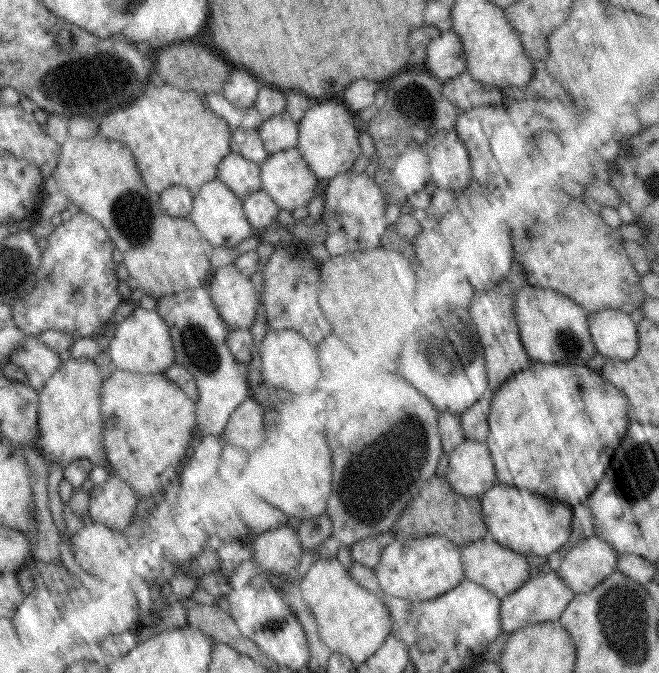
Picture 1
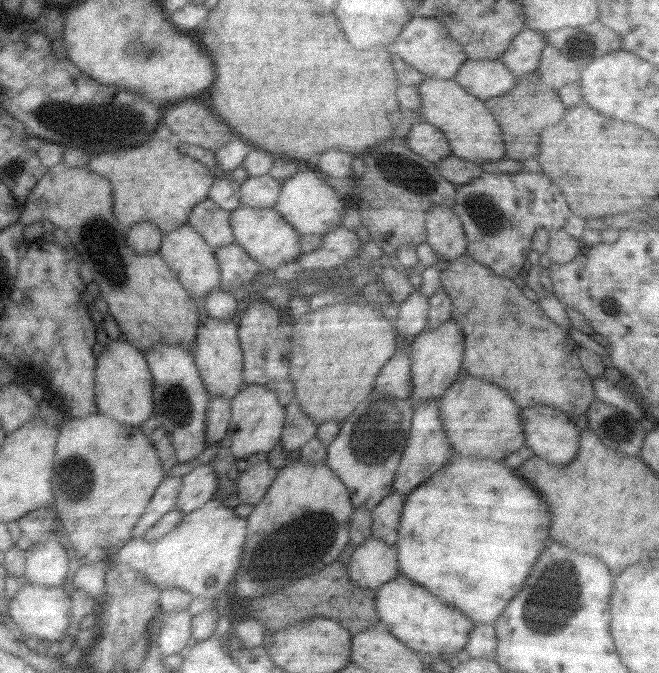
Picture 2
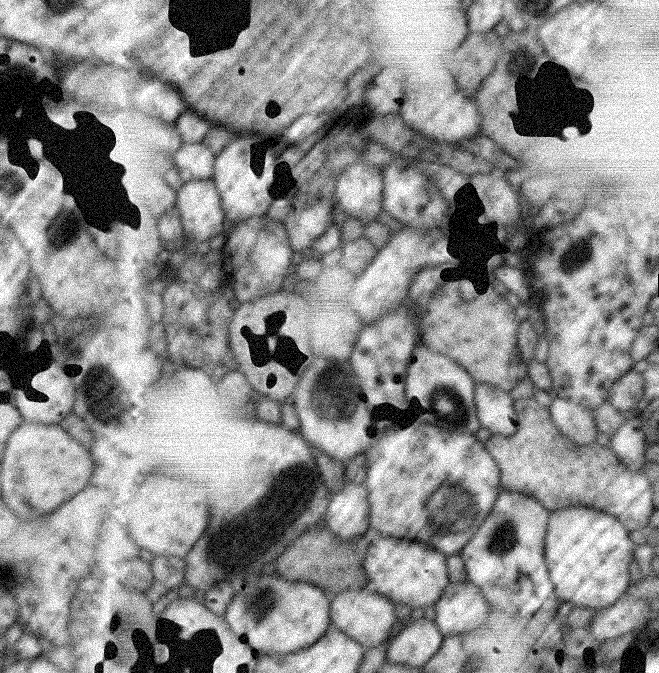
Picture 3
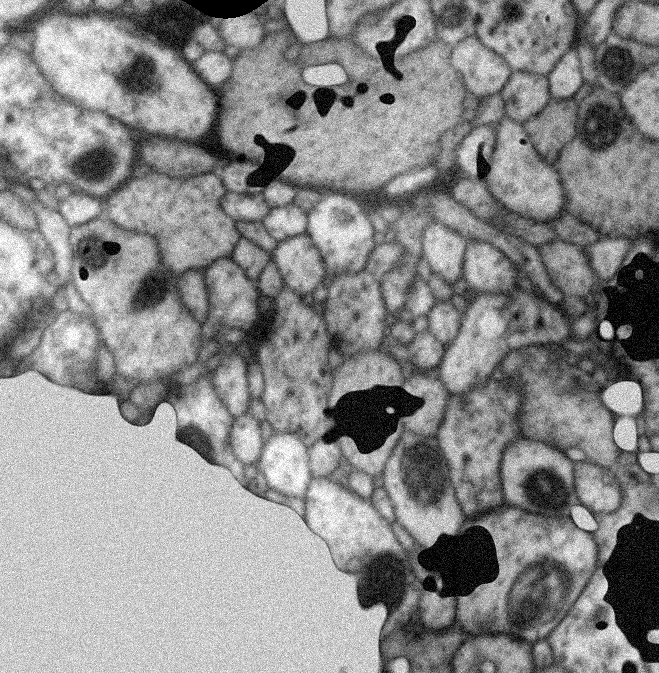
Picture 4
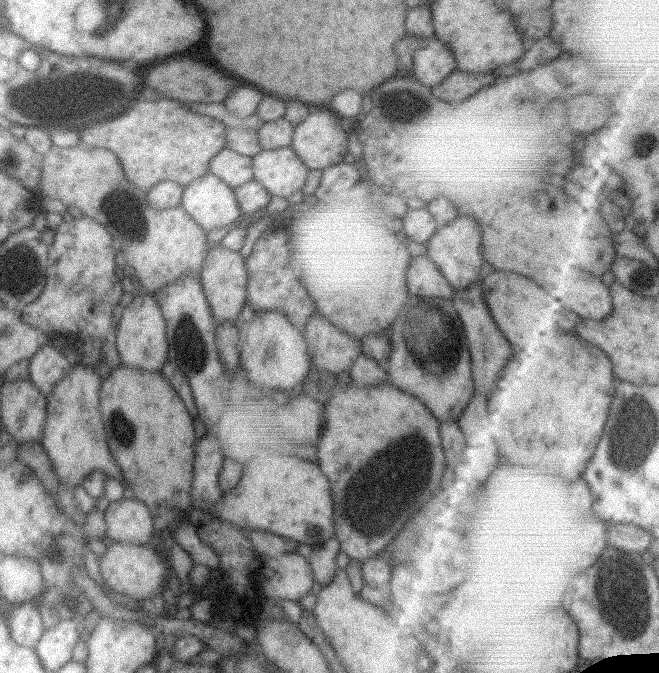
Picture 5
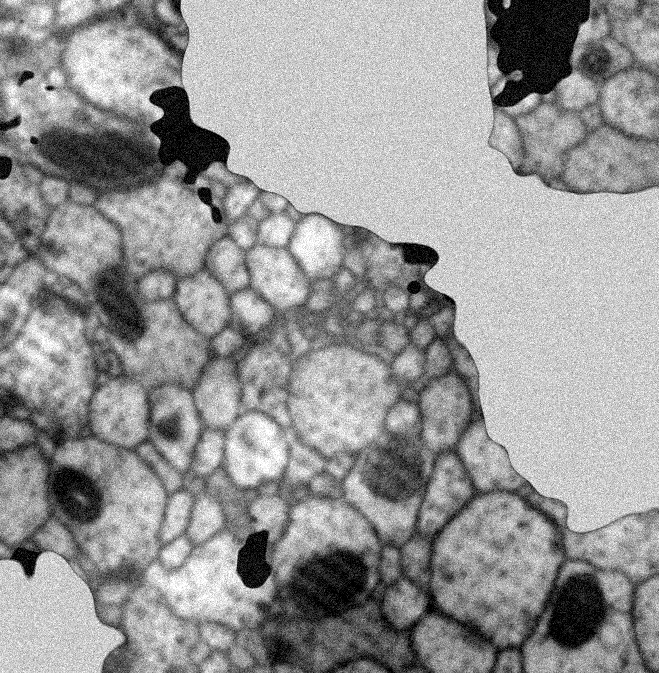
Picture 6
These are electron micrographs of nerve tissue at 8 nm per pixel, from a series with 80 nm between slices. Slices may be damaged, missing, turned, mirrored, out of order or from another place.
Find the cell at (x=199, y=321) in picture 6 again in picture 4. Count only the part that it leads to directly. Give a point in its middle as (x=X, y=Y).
(x=233, y=300)

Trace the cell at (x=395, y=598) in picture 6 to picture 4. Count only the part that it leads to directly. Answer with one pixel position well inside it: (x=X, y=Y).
(x=437, y=610)

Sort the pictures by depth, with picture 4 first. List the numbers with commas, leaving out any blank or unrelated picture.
4, 3, 1, 5, 2, 6

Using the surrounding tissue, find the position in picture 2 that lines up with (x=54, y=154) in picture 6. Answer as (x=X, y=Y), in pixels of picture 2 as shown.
(x=53, y=123)

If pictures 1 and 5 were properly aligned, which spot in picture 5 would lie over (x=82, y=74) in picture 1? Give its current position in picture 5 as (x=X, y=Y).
(x=50, y=89)

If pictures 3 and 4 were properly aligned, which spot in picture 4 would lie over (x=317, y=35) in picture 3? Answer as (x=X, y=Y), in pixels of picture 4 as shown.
(x=409, y=101)

